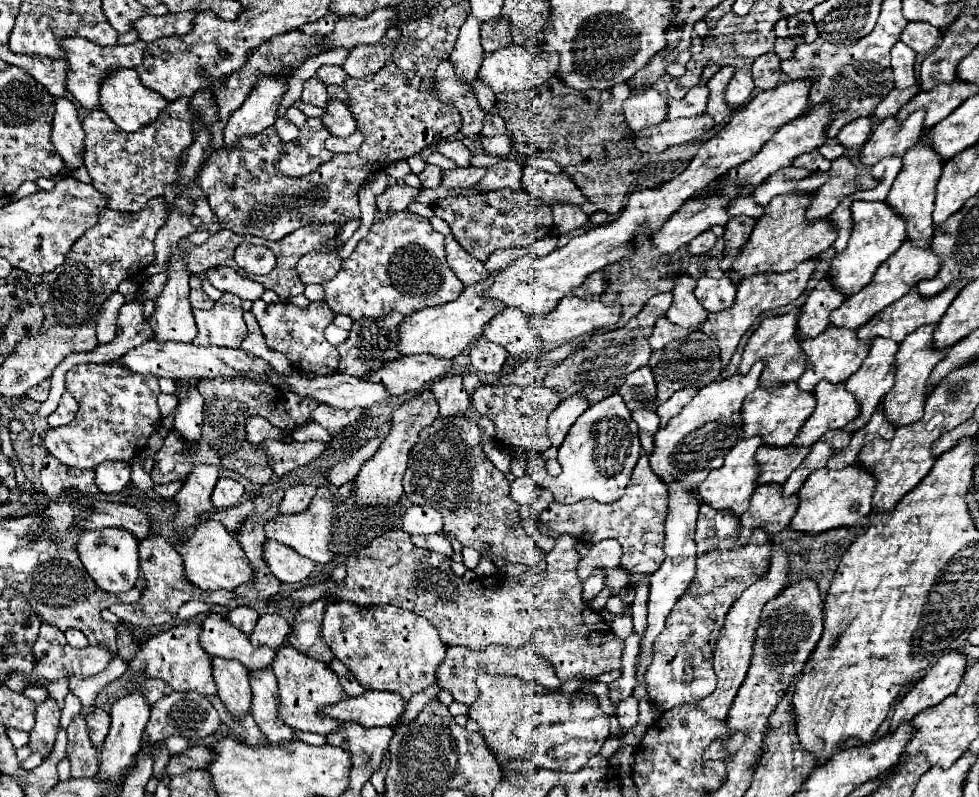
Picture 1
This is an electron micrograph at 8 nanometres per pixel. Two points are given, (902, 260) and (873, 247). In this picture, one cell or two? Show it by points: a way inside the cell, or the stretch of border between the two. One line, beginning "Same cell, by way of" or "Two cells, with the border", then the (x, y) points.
Two cells, with the border (847, 297), (864, 289), (864, 286), (872, 281), (878, 266), (889, 257), (892, 257), (905, 239)

